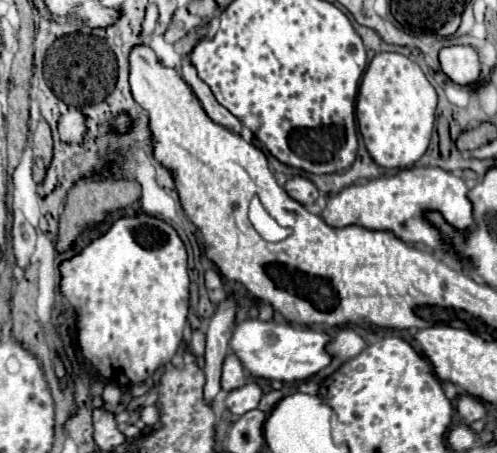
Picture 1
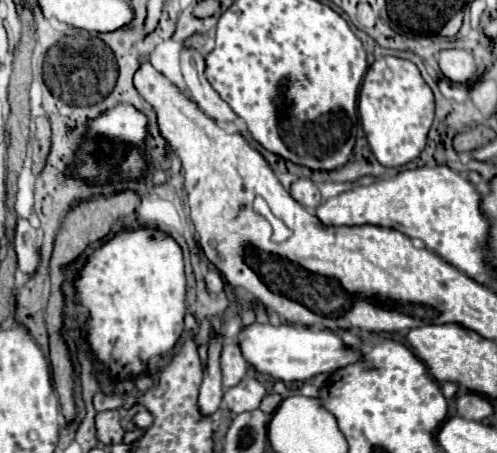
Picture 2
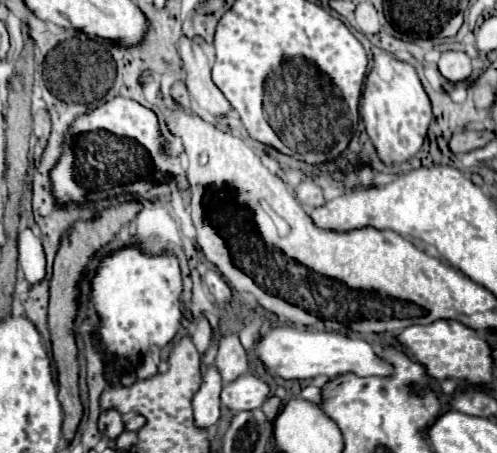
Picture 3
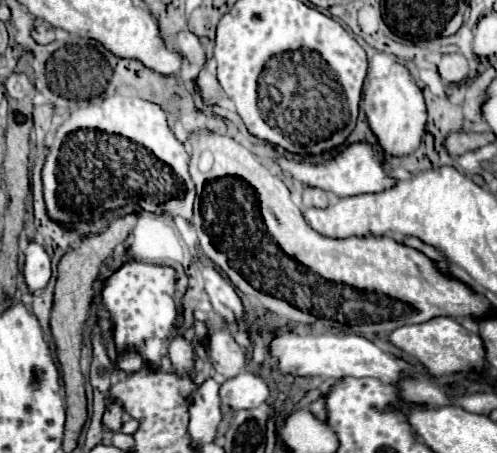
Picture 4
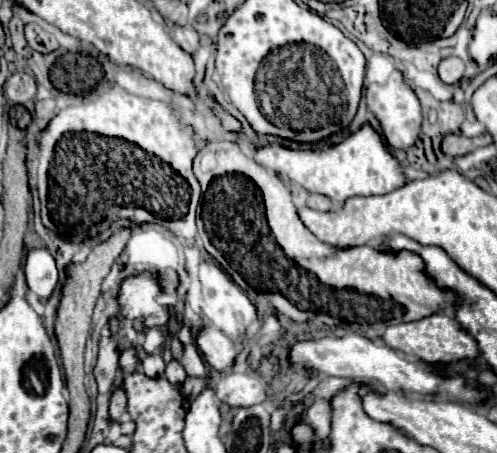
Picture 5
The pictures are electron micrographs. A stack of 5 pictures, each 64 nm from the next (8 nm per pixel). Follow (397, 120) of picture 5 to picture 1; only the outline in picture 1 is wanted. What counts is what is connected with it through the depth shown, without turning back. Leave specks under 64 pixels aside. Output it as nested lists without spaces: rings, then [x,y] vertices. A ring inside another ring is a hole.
[[[378,54],[358,90],[356,118],[370,156],[382,168],[410,168],[426,152],[434,128],[436,92],[420,66],[402,54]]]

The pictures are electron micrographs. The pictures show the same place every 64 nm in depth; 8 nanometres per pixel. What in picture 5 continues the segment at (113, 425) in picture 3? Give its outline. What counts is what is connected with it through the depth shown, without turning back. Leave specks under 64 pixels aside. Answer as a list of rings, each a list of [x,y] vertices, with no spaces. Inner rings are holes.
[[[118,386],[118,388],[114,390],[114,394],[112,394],[112,400],[110,400],[110,418],[112,418],[112,420],[118,422],[120,414],[126,410],[126,402],[128,402],[126,392],[124,392],[124,388]]]

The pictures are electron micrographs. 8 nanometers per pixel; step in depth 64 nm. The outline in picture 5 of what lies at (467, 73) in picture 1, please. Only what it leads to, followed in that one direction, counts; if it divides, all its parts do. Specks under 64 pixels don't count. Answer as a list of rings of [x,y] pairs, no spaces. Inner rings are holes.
[[[446,58],[442,60],[442,64],[438,66],[438,74],[440,78],[446,82],[446,84],[454,84],[462,78],[462,72],[464,72],[464,64],[462,60],[458,58]]]

